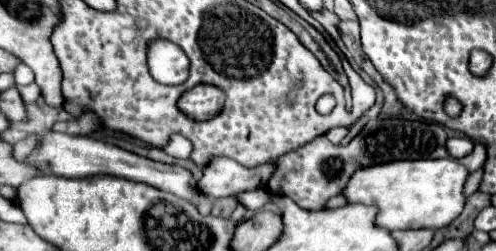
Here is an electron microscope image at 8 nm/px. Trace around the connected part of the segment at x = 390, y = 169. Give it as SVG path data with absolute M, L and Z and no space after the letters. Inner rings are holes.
M455 158L445 160L397 160L387 164L375 164L359 168L349 180L343 194L349 204L361 202L377 206L377 226L387 230L409 230L409 228L443 228L449 226L465 206L465 180L469 170Z

